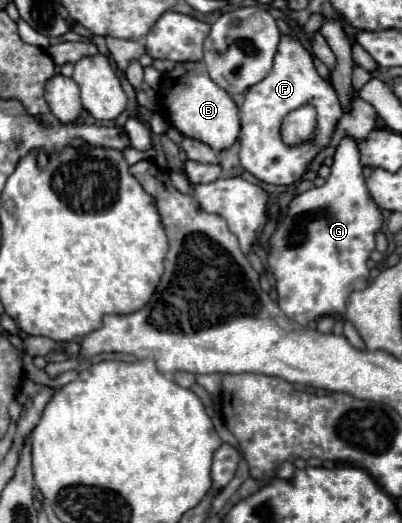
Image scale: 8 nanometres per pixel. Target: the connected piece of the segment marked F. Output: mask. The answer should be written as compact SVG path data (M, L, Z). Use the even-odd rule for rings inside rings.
M282 36L278 44L278 54L274 58L272 72L262 82L248 88L244 104L240 106L240 122L242 122L240 162L260 182L290 186L302 178L310 162L316 158L316 154L330 144L330 138L336 130L340 116L342 116L342 108L340 108L338 96L332 84L316 72L310 50L306 50L298 38ZM306 104L314 106L318 112L314 136L312 140L300 146L286 146L280 134L282 120L288 112L300 106L306 106Z

